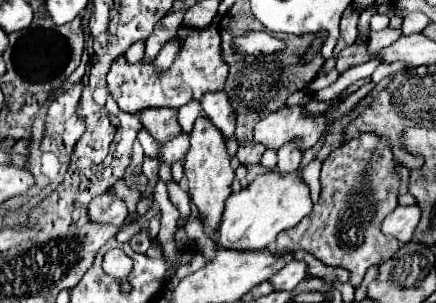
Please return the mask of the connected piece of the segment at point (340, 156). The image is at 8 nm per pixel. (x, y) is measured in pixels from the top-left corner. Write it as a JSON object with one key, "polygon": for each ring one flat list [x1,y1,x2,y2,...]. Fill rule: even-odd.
{"polygon":[[362,133,358,139,334,149,326,157,320,177,322,193,312,213,294,229,278,235,274,249,276,253,294,253,304,249,324,265,350,271,350,283,358,287,368,267,392,259,400,249,398,239,380,231,384,217,398,205,398,177,394,171,392,151,386,139]]}

